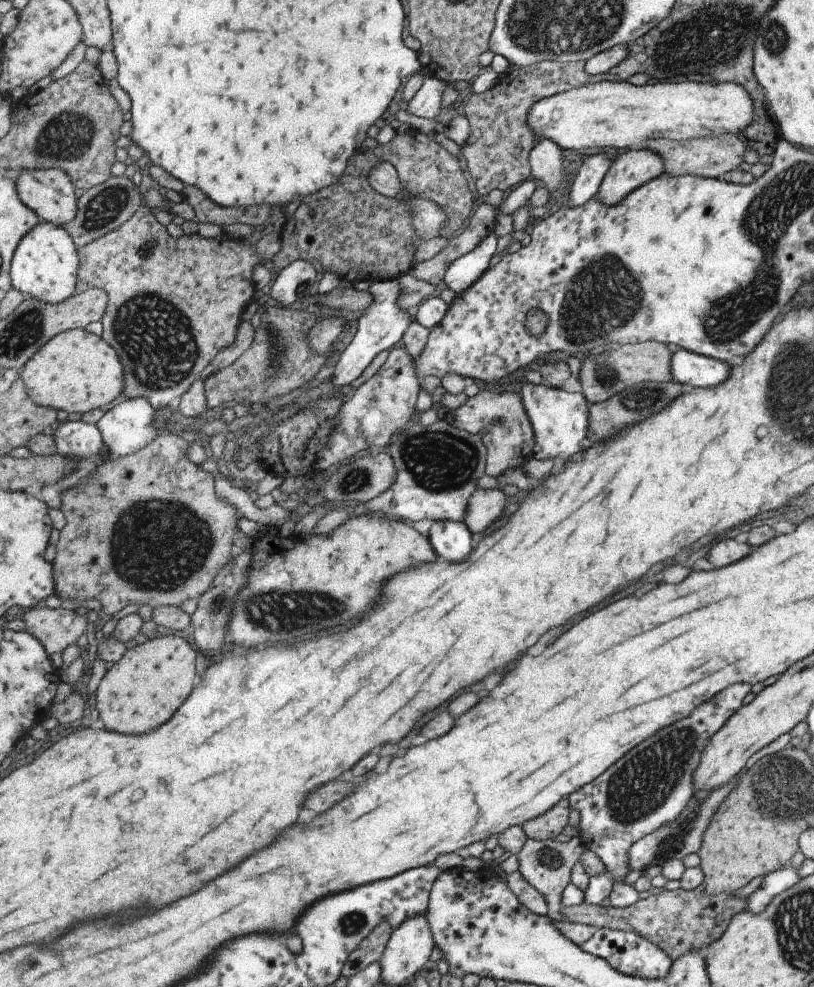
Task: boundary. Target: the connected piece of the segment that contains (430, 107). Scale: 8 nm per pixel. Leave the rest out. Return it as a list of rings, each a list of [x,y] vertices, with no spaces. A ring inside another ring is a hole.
[[[423,74],[423,84],[409,101],[408,111],[410,114],[425,118],[437,118],[443,110],[443,92],[447,88],[447,82],[437,77],[427,77]]]

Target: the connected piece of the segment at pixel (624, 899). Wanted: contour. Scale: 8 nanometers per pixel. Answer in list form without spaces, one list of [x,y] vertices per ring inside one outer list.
[[[733,684],[733,686],[725,688],[723,692],[719,692],[719,696],[713,696],[711,700],[707,700],[707,704],[701,704],[699,708],[695,708],[695,712],[691,712],[691,716],[677,720],[675,724],[661,728],[653,736],[639,742],[635,748],[631,748],[625,756],[621,756],[617,762],[611,764],[597,778],[566,797],[570,808],[579,814],[578,839],[582,842],[585,850],[597,855],[611,877],[612,889],[608,894],[610,906],[625,908],[638,901],[638,892],[635,891],[633,885],[625,882],[625,875],[630,868],[628,853],[631,845],[645,835],[649,835],[650,832],[670,825],[684,812],[684,808],[694,794],[692,774],[700,763],[702,750],[705,750],[711,737],[742,705],[741,700],[747,692],[750,692],[749,688],[748,684]]]

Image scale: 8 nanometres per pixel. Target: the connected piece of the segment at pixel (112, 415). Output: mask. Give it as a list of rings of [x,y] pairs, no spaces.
[[[145,397],[121,398],[110,406],[106,415],[95,424],[103,434],[109,459],[124,457],[145,448],[159,432],[154,428],[156,408]]]

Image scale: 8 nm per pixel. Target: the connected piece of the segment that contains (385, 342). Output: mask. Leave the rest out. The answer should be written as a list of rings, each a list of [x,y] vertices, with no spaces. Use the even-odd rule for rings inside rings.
[[[396,279],[391,281],[375,281],[369,289],[375,295],[375,302],[367,308],[364,314],[358,316],[358,329],[353,341],[342,352],[337,362],[334,362],[335,368],[330,379],[330,384],[338,388],[353,384],[365,370],[367,366],[379,356],[379,352],[387,348],[395,348],[401,345],[401,338],[407,332],[409,324],[413,318],[409,318],[407,312],[399,308],[399,284]]]

